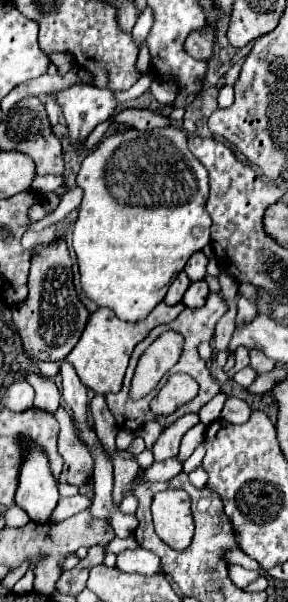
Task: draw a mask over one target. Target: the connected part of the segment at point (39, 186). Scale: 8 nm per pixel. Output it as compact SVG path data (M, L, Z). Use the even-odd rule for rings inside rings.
M47 175L47 177L35 177L31 187L34 191L45 194L57 191L63 185L65 185L65 177L61 177L61 175Z

